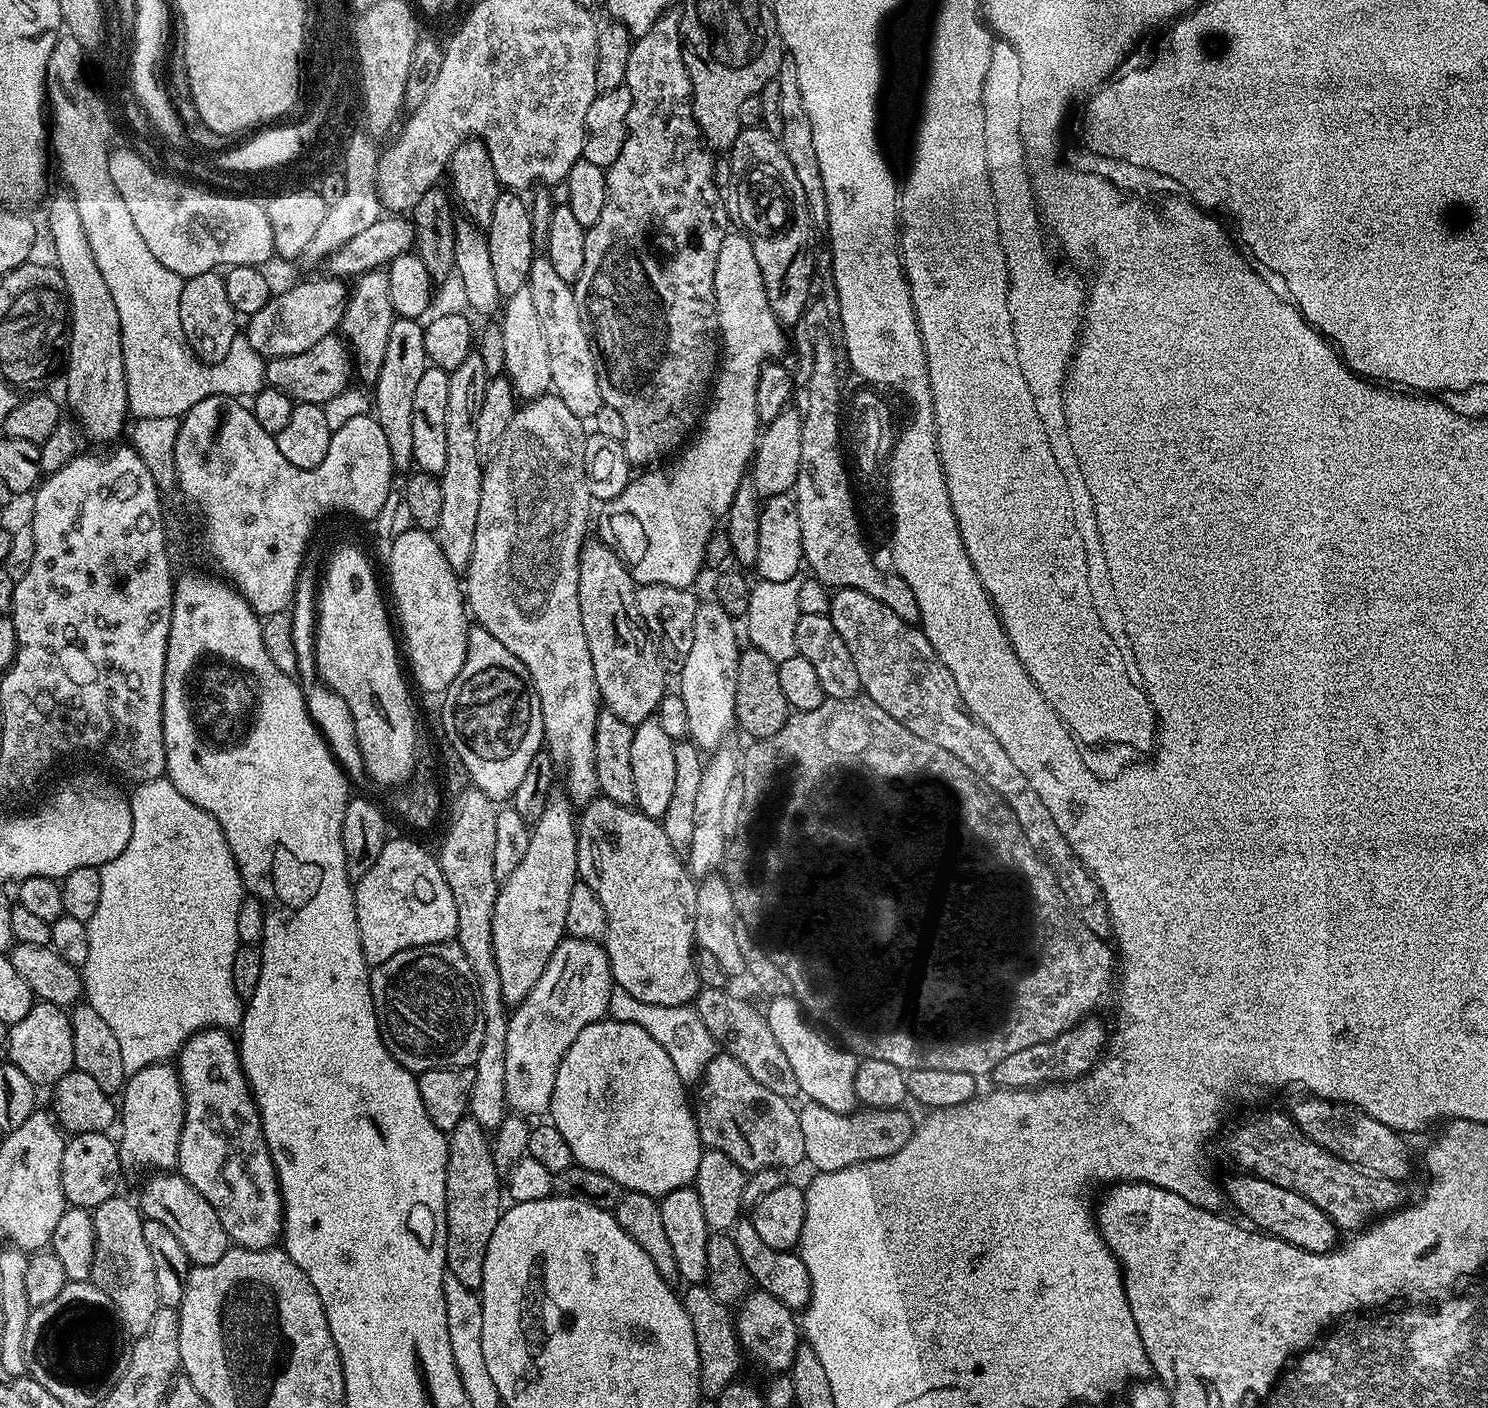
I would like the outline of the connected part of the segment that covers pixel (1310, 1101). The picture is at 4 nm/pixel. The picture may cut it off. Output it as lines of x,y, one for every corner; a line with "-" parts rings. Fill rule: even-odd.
1304,1094
1301,1097
1301,1100
1293,1102
1292,1108
1290,1107
1290,1115
1302,1130
1302,1134
1306,1134
1306,1138
1310,1138
1310,1142
1314,1142
1318,1146
1322,1146
1322,1150
1342,1158
1342,1162
1352,1164
1360,1171
1370,1172
1374,1176
1385,1176
1388,1180
1404,1182
1404,1179
1411,1174
1412,1160
1408,1157
1408,1148
1404,1145
1405,1137
1401,1133
1378,1122
1378,1118
1370,1118
1370,1114
1366,1114
1360,1108
1355,1108
1352,1104
1343,1104
1337,1100
1327,1100
1311,1094

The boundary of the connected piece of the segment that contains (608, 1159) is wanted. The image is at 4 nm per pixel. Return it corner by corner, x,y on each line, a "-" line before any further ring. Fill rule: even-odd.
605,1018
586,1025
582,1034
578,1034
578,1038
574,1038
574,1042
568,1047
566,1054
560,1057
558,1078
554,1078
550,1123
556,1127
558,1134
562,1134
562,1138
566,1138
566,1146
570,1146
572,1159
575,1163
586,1166
590,1170
598,1170
598,1174
606,1174
606,1178
614,1178
614,1182
618,1182
621,1189
659,1198
679,1188
689,1187
698,1174
702,1145
696,1129
696,1118
690,1107
690,1096
689,1093
687,1096
684,1091
686,1091
686,1085
680,1079
678,1070
674,1070
674,1062
670,1062
670,1054
666,1054
666,1050
662,1050
662,1046
658,1046
658,1042
654,1042
654,1038
650,1038
650,1034
646,1034
646,1030
642,1030
642,1026
638,1026
634,1022
618,1022
611,1018

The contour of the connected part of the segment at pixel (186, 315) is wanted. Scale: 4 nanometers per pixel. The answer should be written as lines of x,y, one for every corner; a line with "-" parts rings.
213,270
187,277
182,286
182,298
178,298
178,314
182,314
182,330
186,330
186,338
196,357
206,364
224,364
236,340
238,314
234,306
230,306
223,275

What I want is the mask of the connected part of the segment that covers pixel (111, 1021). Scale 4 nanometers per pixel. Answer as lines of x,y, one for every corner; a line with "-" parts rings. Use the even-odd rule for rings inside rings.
166,778
145,780
137,783
130,792
132,805
132,829
130,842
126,842
126,850
118,854
110,862
106,862
100,869
102,878
102,895
98,907
94,910
94,918
86,923
90,938
90,954
86,958
82,969
82,992
86,1003
98,1010
102,1017
114,1030
114,1038
118,1038
118,1046
122,1053
122,1070
131,1074
138,1070
146,1070
151,1064
162,1064
171,1061
179,1053
181,1046
187,1042
195,1032
203,1028
222,1028
225,1030
239,1029
244,1021
245,1001
240,999
238,990
234,990
234,954
240,949
238,936
238,910
246,897
246,889
240,871
236,865
234,854
222,834
222,826
202,806
194,806
186,794
178,794
178,786
174,786

